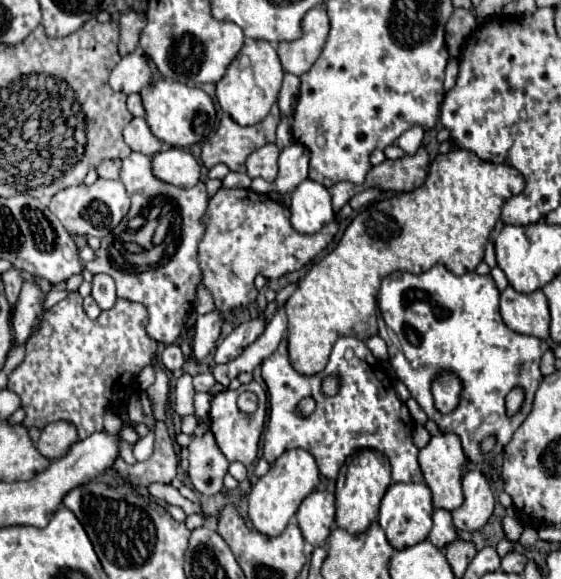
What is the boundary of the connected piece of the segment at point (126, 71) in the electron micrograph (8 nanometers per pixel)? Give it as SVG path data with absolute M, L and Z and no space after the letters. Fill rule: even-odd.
M131 52L123 56L109 76L109 86L125 94L141 92L149 84L151 84L151 68L145 54L141 52Z

